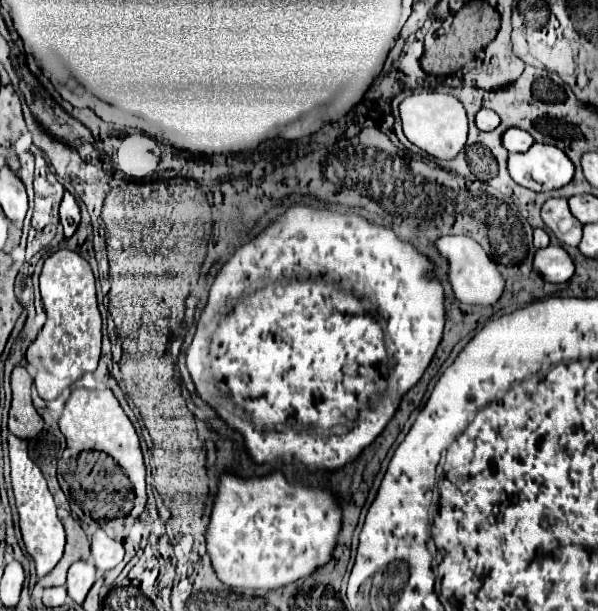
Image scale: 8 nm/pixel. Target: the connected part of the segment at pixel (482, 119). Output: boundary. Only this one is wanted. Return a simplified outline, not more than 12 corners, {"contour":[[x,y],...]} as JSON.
{"contour":[[481,109],[475,123],[481,131],[493,131],[501,119],[493,109]]}

